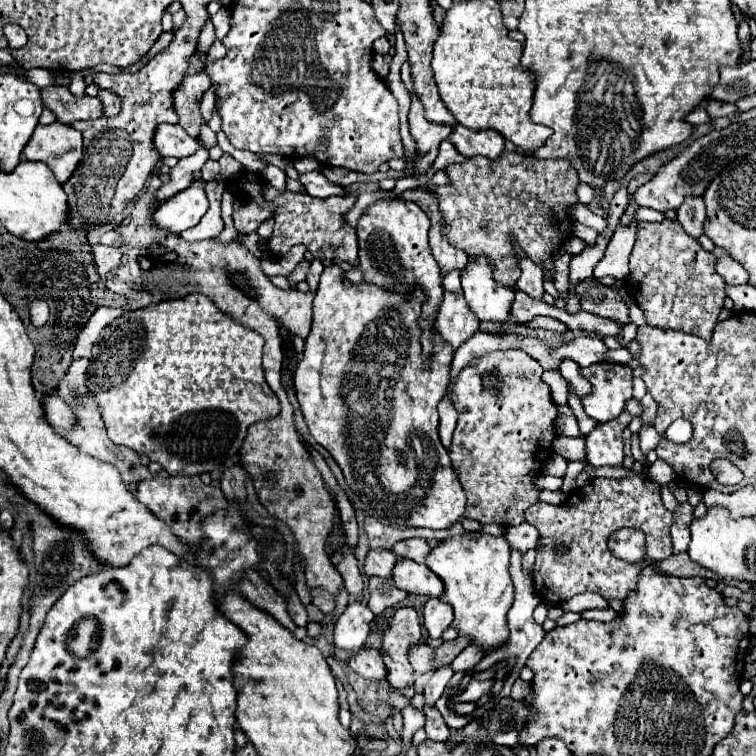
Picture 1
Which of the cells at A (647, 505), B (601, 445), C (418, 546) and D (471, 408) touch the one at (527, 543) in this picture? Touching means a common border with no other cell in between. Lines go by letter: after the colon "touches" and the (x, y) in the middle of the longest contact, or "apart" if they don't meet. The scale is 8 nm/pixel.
A: touches (537, 530)
B: apart
C: apart
D: touches (516, 524)

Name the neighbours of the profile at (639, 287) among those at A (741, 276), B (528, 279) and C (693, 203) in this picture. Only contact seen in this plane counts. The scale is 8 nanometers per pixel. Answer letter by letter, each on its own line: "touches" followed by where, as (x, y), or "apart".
A: touches (718, 272)
B: apart
C: touches (685, 230)

